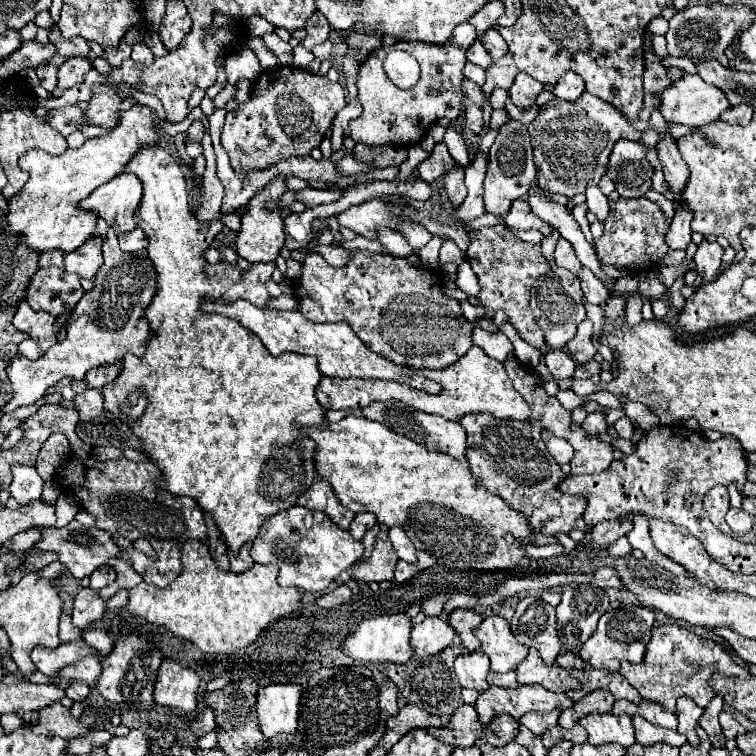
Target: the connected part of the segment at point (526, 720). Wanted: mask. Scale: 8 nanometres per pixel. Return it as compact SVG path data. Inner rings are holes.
M552 710L552 712L546 712L546 714L538 714L538 712L528 712L524 714L518 722L522 726L526 726L528 730L532 730L536 736L542 736L546 730L554 728L558 724L558 716L560 716L560 710Z

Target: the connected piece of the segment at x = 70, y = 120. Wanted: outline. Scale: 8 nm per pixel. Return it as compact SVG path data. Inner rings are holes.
M64 106L58 110L50 110L46 122L58 130L62 136L68 136L76 130L82 130L88 124L82 124L82 110L78 106Z

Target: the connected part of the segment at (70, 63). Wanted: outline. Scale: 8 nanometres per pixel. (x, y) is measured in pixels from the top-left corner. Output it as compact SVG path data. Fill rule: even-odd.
M68 58L58 70L58 88L68 90L84 82L84 74L92 70L92 64L86 58Z

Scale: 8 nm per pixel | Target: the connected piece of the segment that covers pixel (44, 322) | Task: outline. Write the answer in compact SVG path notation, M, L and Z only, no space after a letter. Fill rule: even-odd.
M22 300L22 304L18 306L12 324L16 330L26 332L32 340L38 342L40 356L44 356L48 348L56 344L56 318L48 312L34 312L26 300Z

